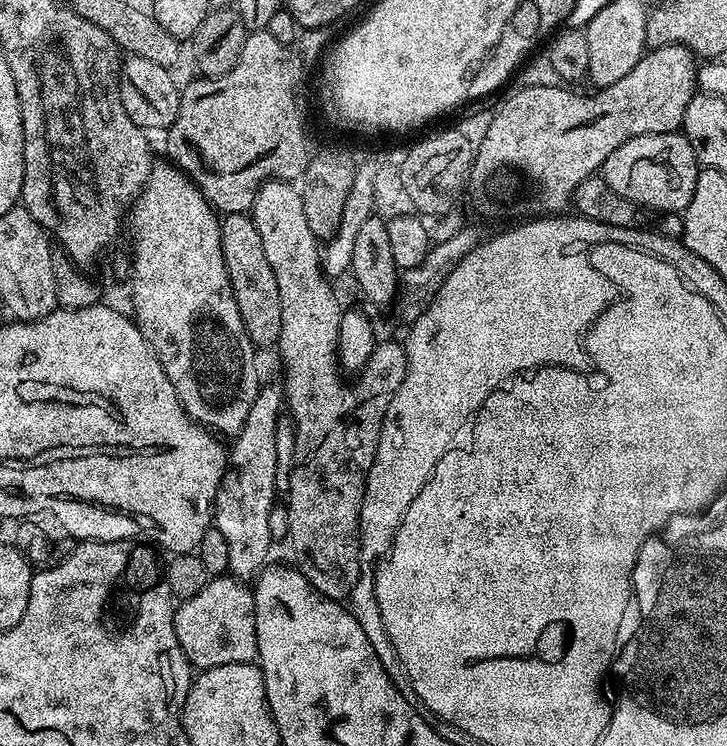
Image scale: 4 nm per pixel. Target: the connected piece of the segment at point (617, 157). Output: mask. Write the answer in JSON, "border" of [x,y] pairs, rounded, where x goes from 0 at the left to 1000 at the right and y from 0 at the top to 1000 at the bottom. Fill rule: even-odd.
{"border":[[[938,177],[880,181],[857,192],[840,204],[825,229],[831,243],[847,260],[853,260],[882,280],[939,286],[959,248],[963,221],[953,197]]]}

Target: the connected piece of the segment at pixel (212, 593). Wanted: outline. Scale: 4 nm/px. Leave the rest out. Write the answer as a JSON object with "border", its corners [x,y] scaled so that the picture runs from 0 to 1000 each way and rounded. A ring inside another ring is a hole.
{"border":[[[319,772],[293,773],[272,796],[249,806],[238,819],[241,854],[268,897],[345,889],[354,874],[352,810],[348,792]]]}

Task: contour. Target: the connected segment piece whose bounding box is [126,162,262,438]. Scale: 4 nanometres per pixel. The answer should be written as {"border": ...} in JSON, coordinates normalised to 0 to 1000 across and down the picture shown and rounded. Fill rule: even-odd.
{"border":[[[216,218],[204,232],[204,243],[173,295],[175,310],[176,306],[182,310],[180,422],[224,479],[226,492],[231,493],[260,552],[303,572],[309,586],[319,587],[338,566],[338,555],[344,555],[344,544],[349,544],[349,534],[360,519],[360,508],[352,500],[354,468],[338,448],[338,437],[333,437],[327,405],[322,405],[311,351],[305,346],[298,286],[257,233],[235,218],[224,218]]]}

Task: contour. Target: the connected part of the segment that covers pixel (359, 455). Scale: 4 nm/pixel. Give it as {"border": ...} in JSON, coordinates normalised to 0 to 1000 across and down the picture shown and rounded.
{"border":[[[369,241],[356,255],[352,256],[352,264],[344,280],[344,288],[349,303],[355,303],[355,314],[360,319],[360,335],[366,339],[366,351],[371,351],[371,362],[377,362],[377,378],[382,378],[382,399],[388,399],[388,416],[407,416],[415,413],[413,408],[418,405],[418,399],[426,399],[426,389],[429,389],[429,416],[418,416],[426,418],[426,450],[421,450],[421,464],[415,464],[413,469],[402,472],[393,466],[393,480],[388,484],[391,492],[391,505],[388,513],[391,517],[391,535],[393,538],[395,551],[399,554],[402,567],[407,572],[407,607],[403,614],[403,633],[399,635],[399,651],[393,661],[393,680],[396,684],[396,716],[393,720],[395,728],[402,728],[402,735],[407,739],[406,760],[413,763],[413,768],[426,780],[426,786],[432,791],[442,794],[448,802],[465,804],[469,807],[477,806],[483,800],[487,791],[487,780],[492,780],[498,765],[495,753],[495,685],[498,684],[498,668],[501,666],[501,647],[506,639],[509,625],[514,619],[514,609],[520,598],[520,587],[523,586],[523,572],[528,568],[528,556],[539,538],[539,529],[547,523],[547,517],[553,517],[553,507],[558,507],[558,469],[556,461],[534,456],[519,460],[514,475],[509,475],[509,483],[503,485],[503,491],[488,505],[486,515],[473,515],[475,505],[468,496],[468,487],[462,483],[462,465],[465,464],[465,432],[470,417],[470,408],[466,408],[462,401],[464,393],[448,391],[448,378],[443,374],[443,332],[437,326],[437,319],[432,314],[432,308],[426,308],[426,298],[421,298],[421,287],[415,276],[415,265],[413,264],[413,253],[406,245],[395,241]]]}

